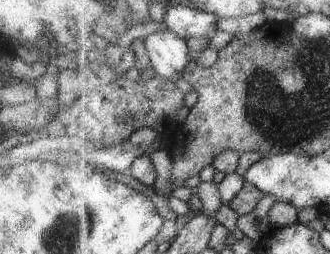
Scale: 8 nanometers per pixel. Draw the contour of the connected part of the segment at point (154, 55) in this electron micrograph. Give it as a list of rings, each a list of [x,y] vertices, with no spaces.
[[[157,28],[143,42],[150,60],[149,66],[156,76],[173,81],[182,77],[180,73],[191,61],[186,39],[178,37],[169,29]]]

